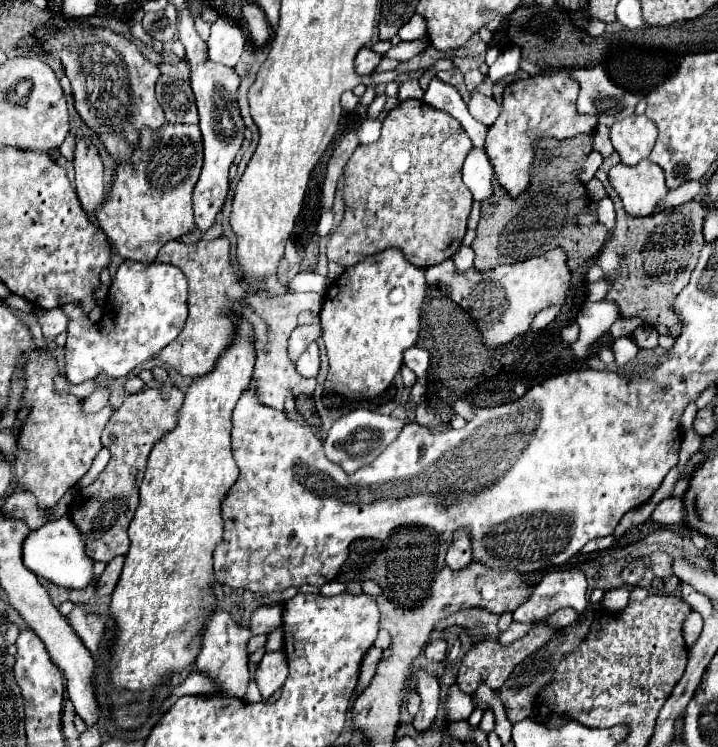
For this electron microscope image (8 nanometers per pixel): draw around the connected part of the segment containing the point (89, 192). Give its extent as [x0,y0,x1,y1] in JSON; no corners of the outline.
[75,139,105,221]

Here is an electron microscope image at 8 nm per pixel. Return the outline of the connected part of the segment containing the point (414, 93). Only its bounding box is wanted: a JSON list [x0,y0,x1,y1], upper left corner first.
[397,79,421,101]

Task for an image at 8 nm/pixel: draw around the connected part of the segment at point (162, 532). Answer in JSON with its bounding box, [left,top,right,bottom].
[105,311,255,729]

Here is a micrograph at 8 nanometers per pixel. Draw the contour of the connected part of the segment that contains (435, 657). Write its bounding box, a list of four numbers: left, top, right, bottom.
[425,641,447,661]

